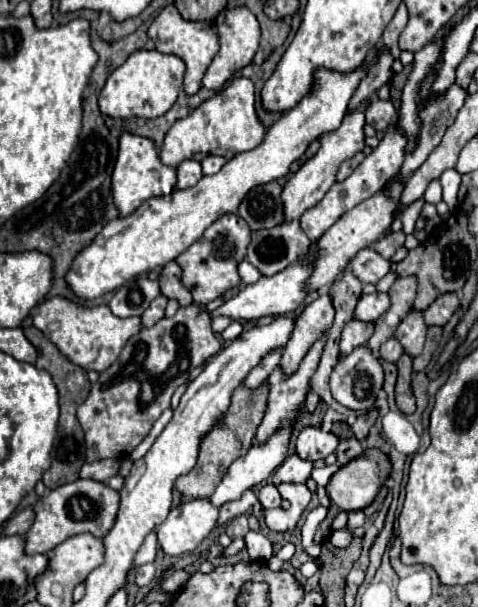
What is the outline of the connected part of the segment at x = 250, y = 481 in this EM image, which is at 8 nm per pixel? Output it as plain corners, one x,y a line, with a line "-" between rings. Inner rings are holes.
285,424
277,434
273,434
273,436
265,442
265,446
253,444
245,456
237,458
237,460
229,466
229,470
225,472
225,476
223,476
223,480
219,482
217,490
213,492
213,496
209,496
209,502
219,508
219,506
223,506
223,504
229,502
229,500
241,498
241,494
243,494
245,490
251,490
253,486
257,486
257,484
261,484
263,480
267,480
269,474
285,460
289,436
291,436
291,424

